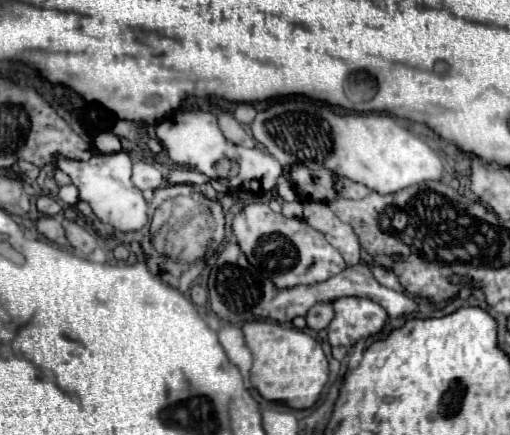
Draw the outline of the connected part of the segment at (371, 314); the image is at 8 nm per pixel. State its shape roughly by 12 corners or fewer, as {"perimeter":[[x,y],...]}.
{"perimeter":[[338,298],[332,346],[380,332],[386,310],[370,298]]}

